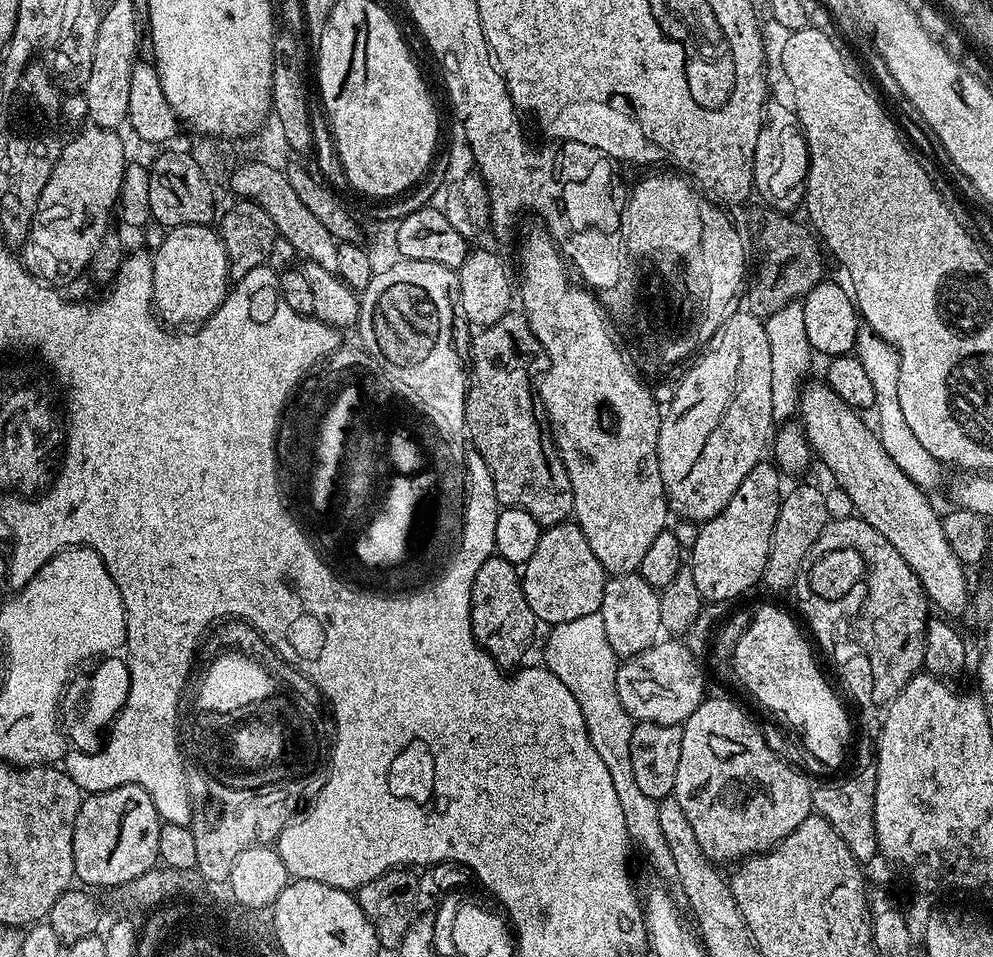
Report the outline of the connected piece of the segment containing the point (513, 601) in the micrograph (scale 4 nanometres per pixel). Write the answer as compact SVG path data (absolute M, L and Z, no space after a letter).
M495 554L482 562L482 570L474 574L474 586L470 590L470 618L477 645L489 652L497 664L507 666L521 663L519 660L527 654L532 644L538 621L534 610L530 610L530 602L526 602L524 581L517 565Z

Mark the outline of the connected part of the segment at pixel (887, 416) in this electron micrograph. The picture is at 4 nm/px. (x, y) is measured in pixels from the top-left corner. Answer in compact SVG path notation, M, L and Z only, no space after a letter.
M862 330L856 339L854 354L862 362L862 367L866 369L866 375L870 377L870 383L874 385L874 394L876 395L874 424L878 429L882 446L886 446L886 454L890 454L890 458L894 458L898 470L902 470L902 474L906 474L906 478L913 480L919 488L933 490L932 488L938 487L945 469L940 461L934 458L934 454L930 454L930 450L922 450L922 442L918 442L918 438L914 438L914 434L906 422L906 417L902 414L902 406L898 402L900 356L896 352L896 347L887 344L878 333Z

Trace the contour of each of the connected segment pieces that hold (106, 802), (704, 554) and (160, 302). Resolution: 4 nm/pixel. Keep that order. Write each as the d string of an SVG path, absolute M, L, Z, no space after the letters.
M127 784L114 790L85 795L81 799L78 818L74 822L75 879L79 883L81 880L84 883L81 885L92 890L97 890L96 888L111 890L155 869L160 858L158 834L161 823L158 810L154 810L154 802L150 802L150 794L146 794L146 790L142 790L142 786L137 784Z
M765 458L756 465L754 470L750 470L750 474L746 478L742 478L742 486L738 486L738 490L734 490L734 498L730 498L730 502L726 502L726 506L714 518L710 518L707 522L699 525L700 533L696 536L696 541L692 544L692 561L690 567L694 574L694 586L700 588L701 597L704 598L724 598L720 596L736 596L740 592L740 588L752 588L758 584L758 574L764 571L764 557L770 554L770 542L772 541L772 524L778 522L778 510L780 509L780 501L782 499L782 491L780 492L780 479L782 473L779 468L775 467L771 459Z
M180 230L177 236L168 236L152 256L152 302L154 311L168 326L199 326L216 313L218 306L230 291L226 246L219 231L212 230L209 236L195 236L195 231Z

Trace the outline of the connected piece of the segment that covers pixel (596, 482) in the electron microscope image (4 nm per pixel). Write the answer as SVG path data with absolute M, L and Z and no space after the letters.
M537 226L533 230L532 236L528 236L520 244L520 276L524 281L518 284L518 304L525 316L530 322L530 330L538 338L538 342L546 350L548 355L548 371L544 373L540 382L540 399L543 411L546 413L547 423L550 425L552 439L556 441L556 449L560 452L562 462L568 471L570 486L574 494L574 523L582 530L586 542L590 542L590 550L594 550L594 558L603 566L605 573L613 576L624 576L627 572L636 572L642 562L643 555L646 554L650 542L658 538L660 532L669 527L668 516L670 509L668 499L664 496L664 487L662 486L662 474L658 466L658 434L660 433L660 417L662 408L656 399L652 396L652 389L633 369L628 369L628 364L624 361L624 356L620 353L620 348L616 345L613 329L610 327L608 316L602 307L601 301L591 296L593 294L587 287L579 283L572 284L573 277L563 272L566 268L566 262L562 258L555 244L549 235L546 234L543 227Z

